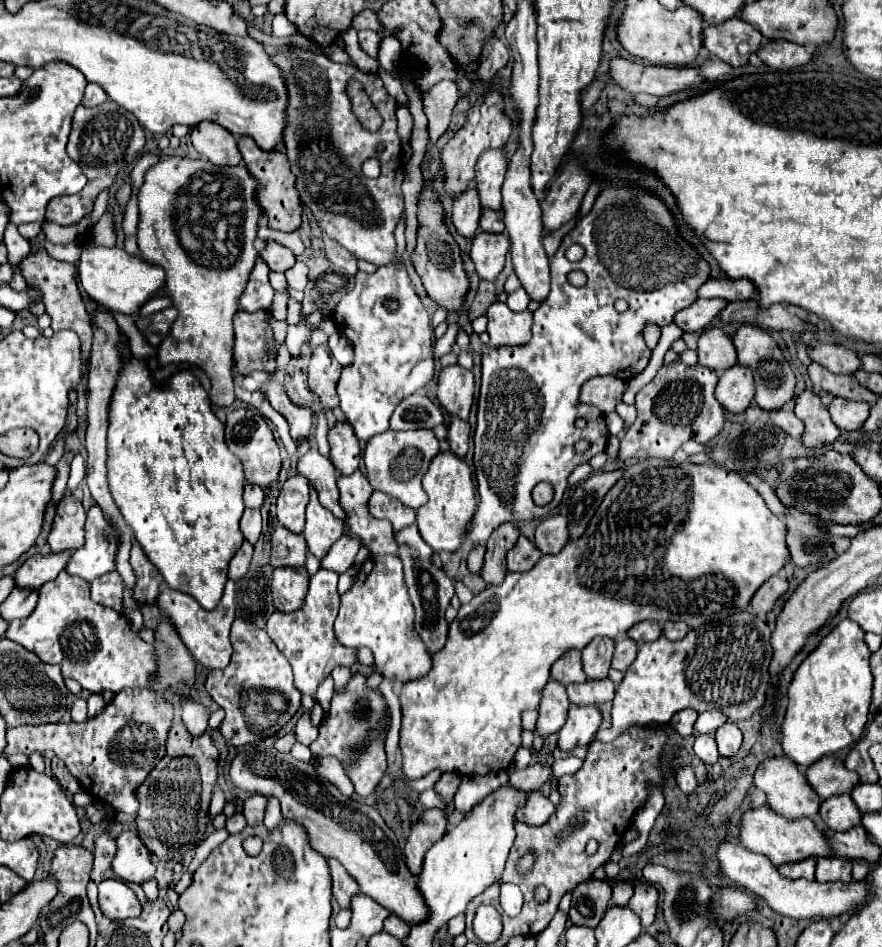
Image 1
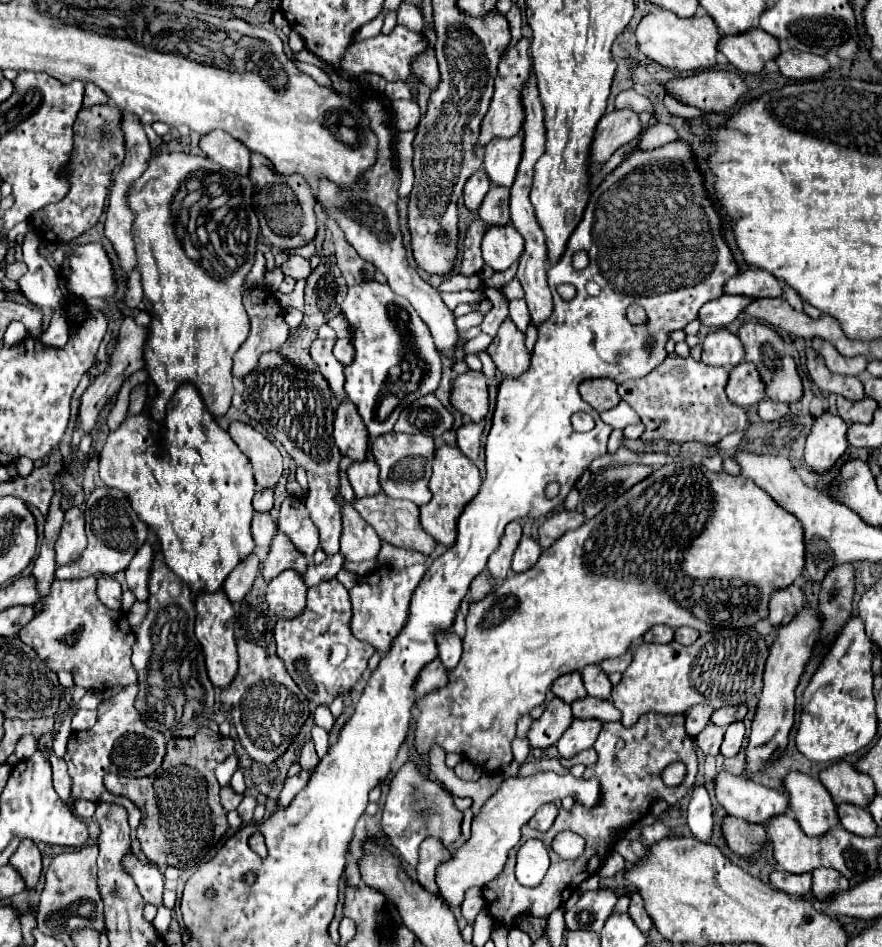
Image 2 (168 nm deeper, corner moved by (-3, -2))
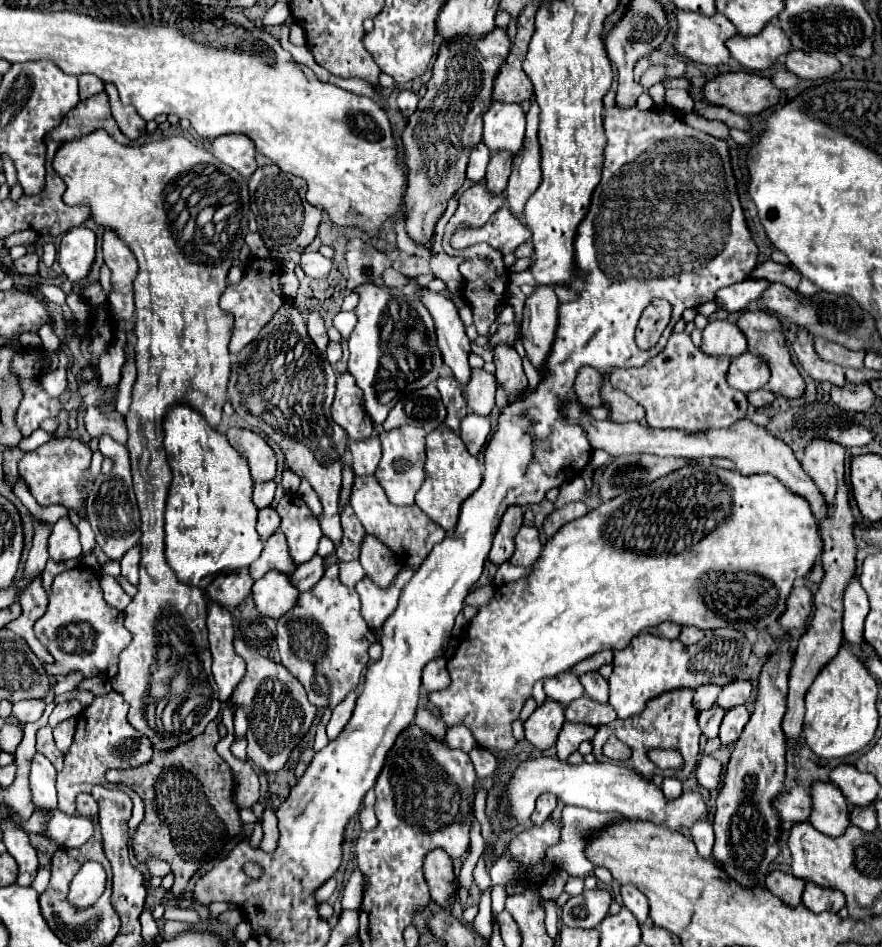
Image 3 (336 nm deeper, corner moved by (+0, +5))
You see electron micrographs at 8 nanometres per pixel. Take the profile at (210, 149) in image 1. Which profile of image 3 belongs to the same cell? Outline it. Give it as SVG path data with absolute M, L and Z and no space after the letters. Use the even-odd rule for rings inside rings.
M222 135L212 141L212 153L224 165L236 169L242 177L250 177L256 171L256 145L244 135Z

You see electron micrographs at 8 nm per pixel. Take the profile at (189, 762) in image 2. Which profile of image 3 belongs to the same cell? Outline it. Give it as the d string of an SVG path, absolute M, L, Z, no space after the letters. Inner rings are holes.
M212 721L202 735L172 749L170 753L156 751L152 761L140 767L124 773L106 773L108 781L124 783L142 797L146 815L132 837L132 851L138 863L146 861L150 855L158 855L172 865L176 879L170 891L176 899L182 897L188 879L242 831L240 809L234 803L236 781L228 763L214 749L218 741L220 735Z

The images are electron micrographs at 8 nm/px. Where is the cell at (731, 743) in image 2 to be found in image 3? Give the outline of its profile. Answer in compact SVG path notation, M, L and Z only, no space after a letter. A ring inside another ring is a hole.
M744 705L726 711L722 727L720 727L722 745L732 745L734 741L738 741L738 737L742 735L742 729L748 723L748 717L750 717L750 711Z

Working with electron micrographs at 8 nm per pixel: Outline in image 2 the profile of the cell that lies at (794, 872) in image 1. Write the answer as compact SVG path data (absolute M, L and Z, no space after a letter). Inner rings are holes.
M775 870L769 880L777 890L783 890L787 894L805 896L811 892L811 874L789 874L783 870Z

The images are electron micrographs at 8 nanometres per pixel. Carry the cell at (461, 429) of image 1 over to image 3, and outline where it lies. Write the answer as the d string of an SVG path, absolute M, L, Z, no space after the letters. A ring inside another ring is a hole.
M470 413L464 417L460 435L464 437L464 443L472 455L478 455L484 449L488 435L490 435L490 429L492 429L490 417L482 417L476 413Z

